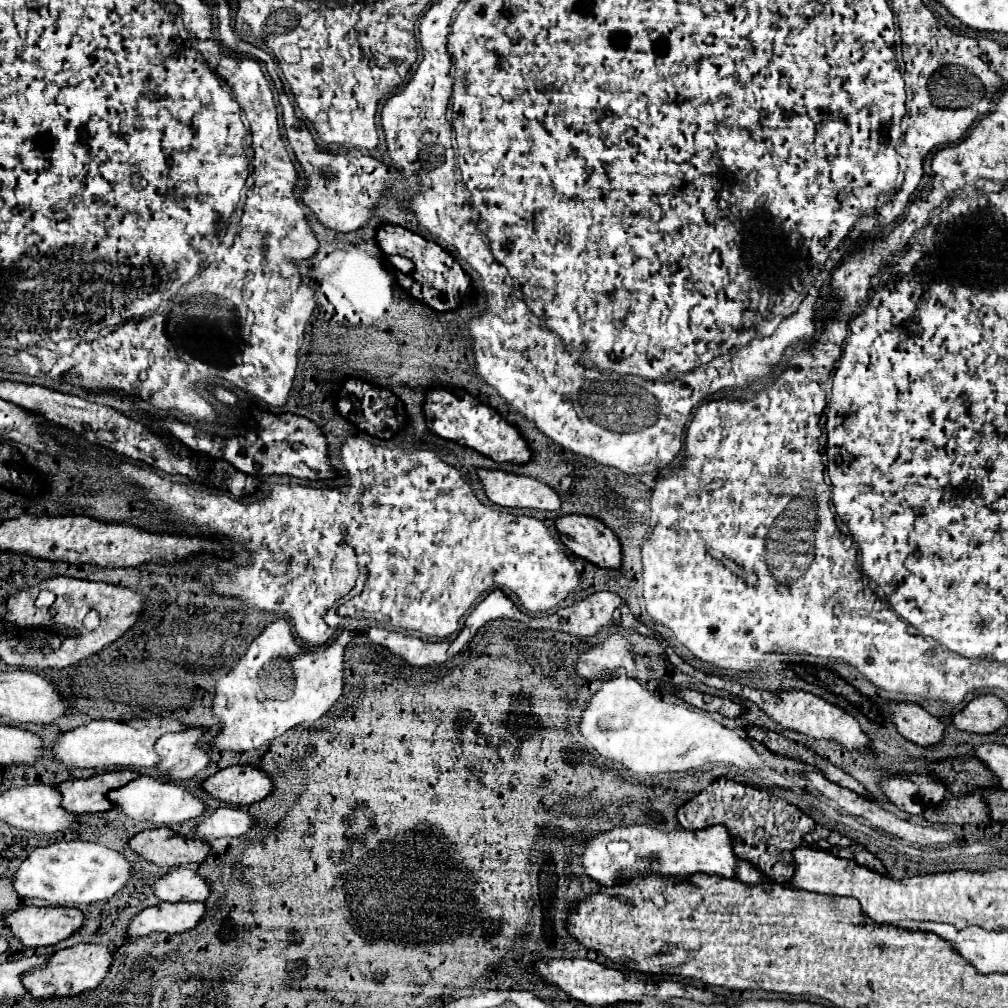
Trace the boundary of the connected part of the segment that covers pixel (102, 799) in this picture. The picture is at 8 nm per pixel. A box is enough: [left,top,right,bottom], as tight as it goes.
[54,770,138,814]

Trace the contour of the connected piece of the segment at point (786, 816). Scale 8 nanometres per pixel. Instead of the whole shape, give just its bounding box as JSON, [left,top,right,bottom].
[676,778,814,884]

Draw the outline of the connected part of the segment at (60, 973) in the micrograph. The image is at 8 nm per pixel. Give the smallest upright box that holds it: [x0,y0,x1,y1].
[22,944,112,998]

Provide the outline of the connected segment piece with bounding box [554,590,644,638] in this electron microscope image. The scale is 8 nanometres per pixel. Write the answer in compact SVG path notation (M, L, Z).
M606 590L594 592L594 594L590 594L588 598L572 604L572 606L568 606L568 608L562 608L562 610L560 610L560 616L558 616L558 622L554 620L554 624L558 624L558 628L564 630L564 632L574 634L574 636L582 636L582 638L594 636L602 626L608 626L608 624L620 624L620 626L624 626L624 628L634 628L634 630L638 630L638 632L644 634L644 626L640 626L640 624L636 622L634 614L632 614L630 608L626 606L626 602L624 602L616 592L606 592Z

